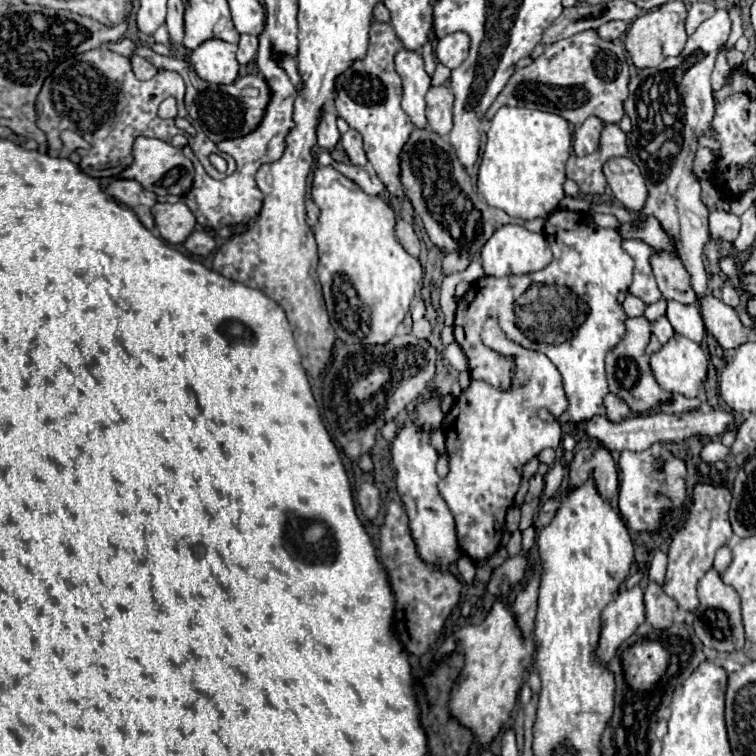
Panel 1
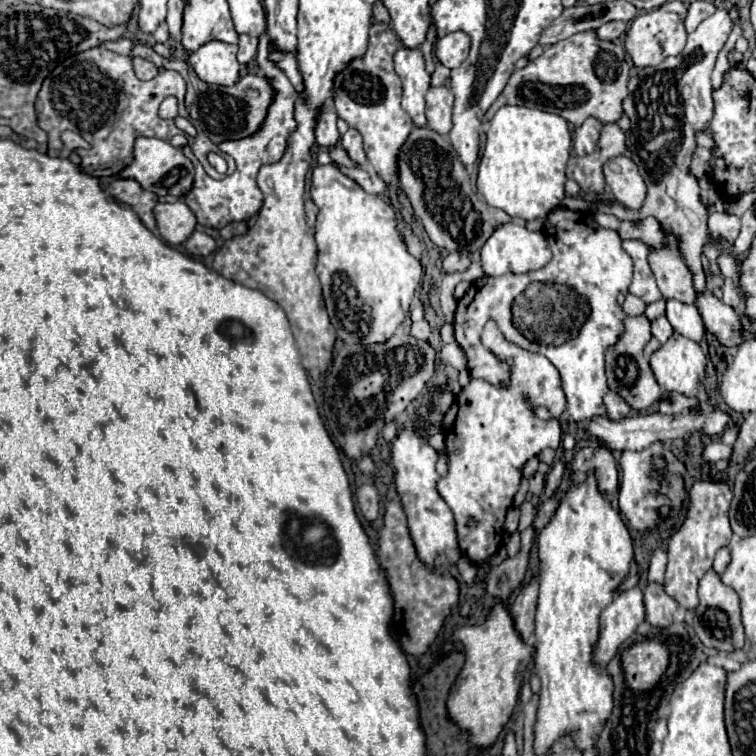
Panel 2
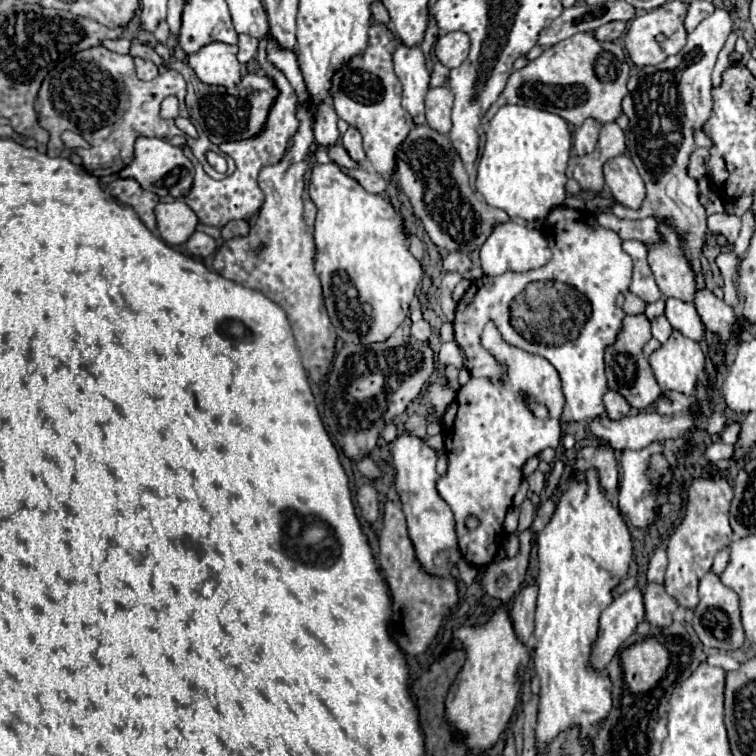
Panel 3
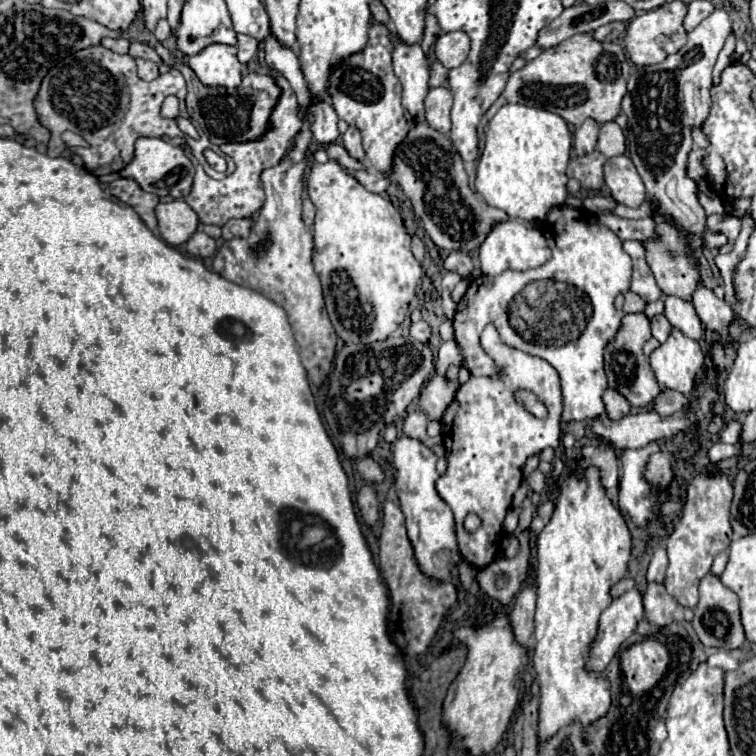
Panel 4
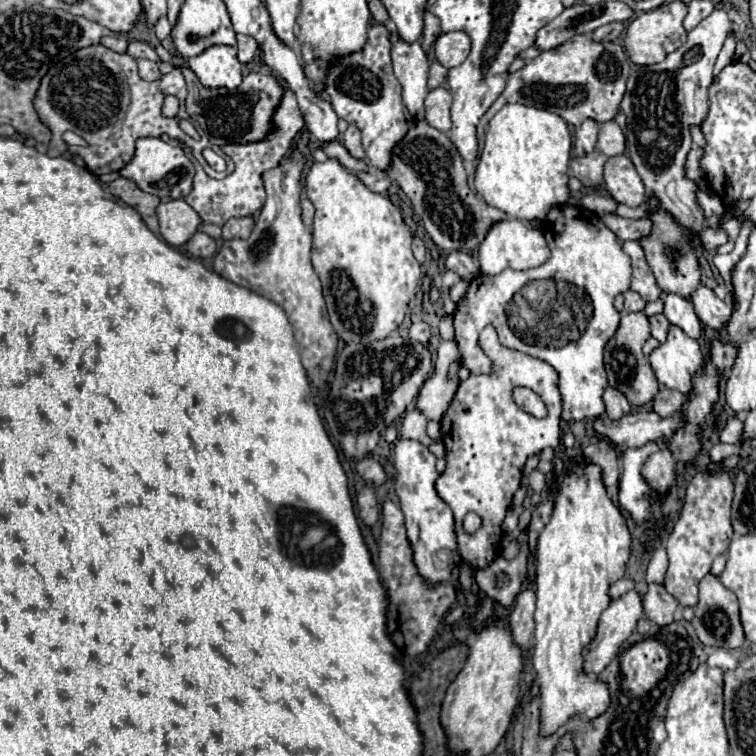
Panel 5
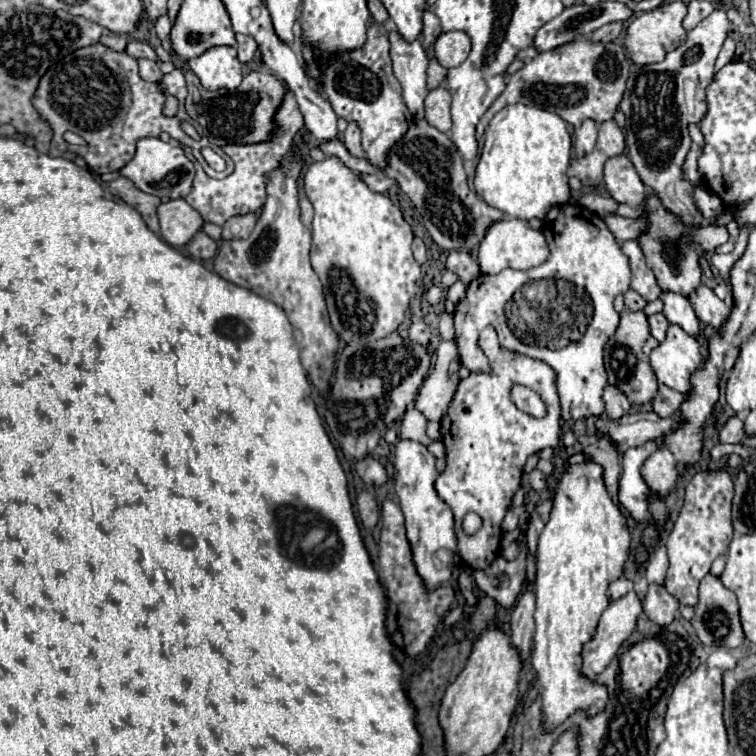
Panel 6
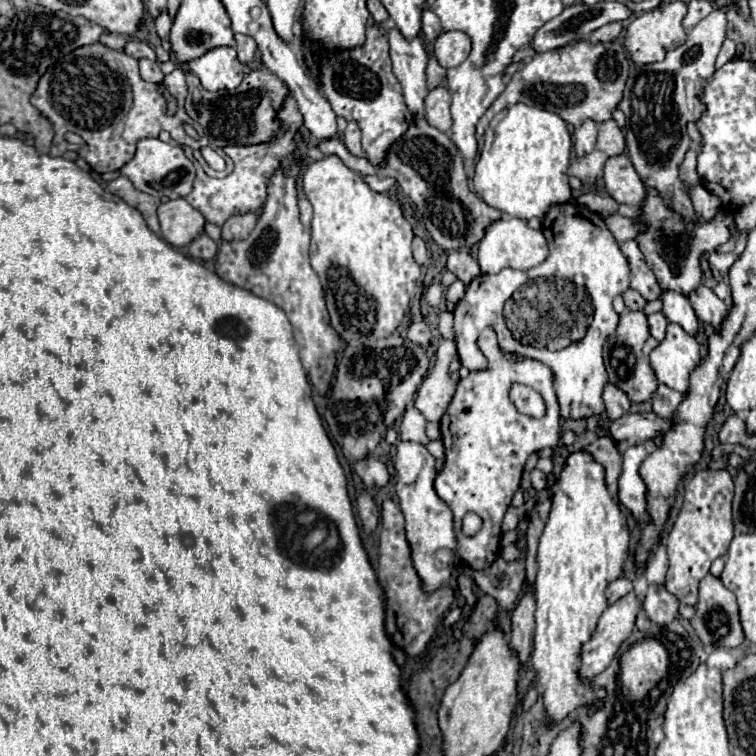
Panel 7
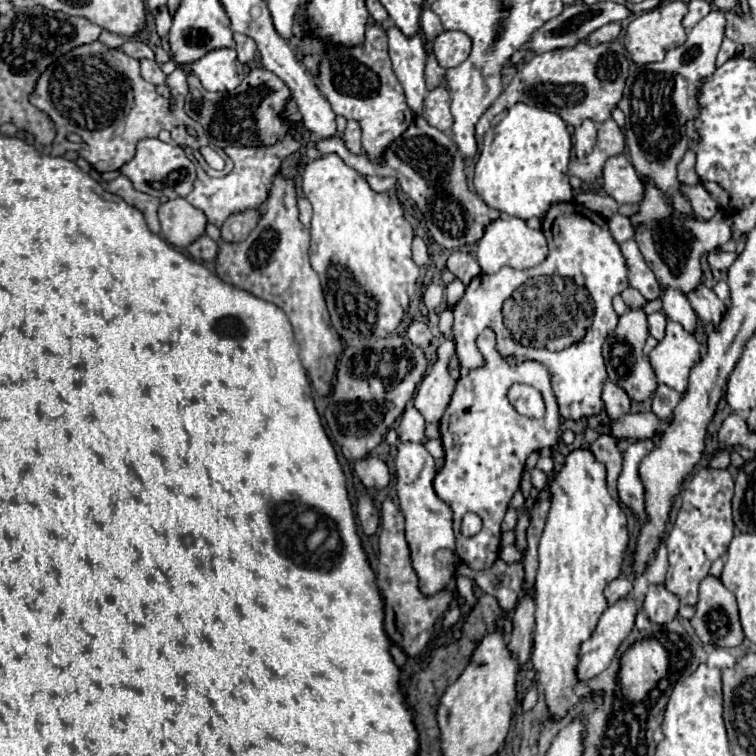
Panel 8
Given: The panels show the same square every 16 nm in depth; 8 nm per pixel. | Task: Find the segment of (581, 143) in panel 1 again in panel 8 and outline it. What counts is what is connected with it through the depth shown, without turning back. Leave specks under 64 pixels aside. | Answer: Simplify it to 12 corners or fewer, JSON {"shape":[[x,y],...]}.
{"shape":[[584,120],[574,130],[574,152],[584,158],[596,144],[596,124]]}

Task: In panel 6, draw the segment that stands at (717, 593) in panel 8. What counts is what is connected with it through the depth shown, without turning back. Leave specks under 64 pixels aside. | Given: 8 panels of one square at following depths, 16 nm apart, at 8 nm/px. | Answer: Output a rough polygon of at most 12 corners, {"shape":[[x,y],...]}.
{"shape":[[716,576],[700,582],[690,620],[706,646],[744,642],[736,594]]}

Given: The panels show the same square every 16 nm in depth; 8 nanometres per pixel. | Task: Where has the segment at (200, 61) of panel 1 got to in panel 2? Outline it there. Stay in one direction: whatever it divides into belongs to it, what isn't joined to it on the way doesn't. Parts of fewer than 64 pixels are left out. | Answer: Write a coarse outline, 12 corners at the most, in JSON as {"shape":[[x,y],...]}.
{"shape":[[208,42],[188,64],[206,84],[240,80],[238,46]]}

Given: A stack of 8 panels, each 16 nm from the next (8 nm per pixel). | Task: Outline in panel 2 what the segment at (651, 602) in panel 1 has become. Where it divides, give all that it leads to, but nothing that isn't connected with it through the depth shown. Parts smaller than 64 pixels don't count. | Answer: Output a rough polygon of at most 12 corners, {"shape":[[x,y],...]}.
{"shape":[[664,586],[644,590],[646,622],[656,628],[672,624],[678,608]]}

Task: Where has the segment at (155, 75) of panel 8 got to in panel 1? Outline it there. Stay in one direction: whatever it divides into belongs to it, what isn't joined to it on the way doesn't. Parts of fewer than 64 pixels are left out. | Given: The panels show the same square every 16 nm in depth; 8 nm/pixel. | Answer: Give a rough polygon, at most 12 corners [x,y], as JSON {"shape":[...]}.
{"shape":[[132,56],[138,80],[150,80],[158,68],[140,56]]}

